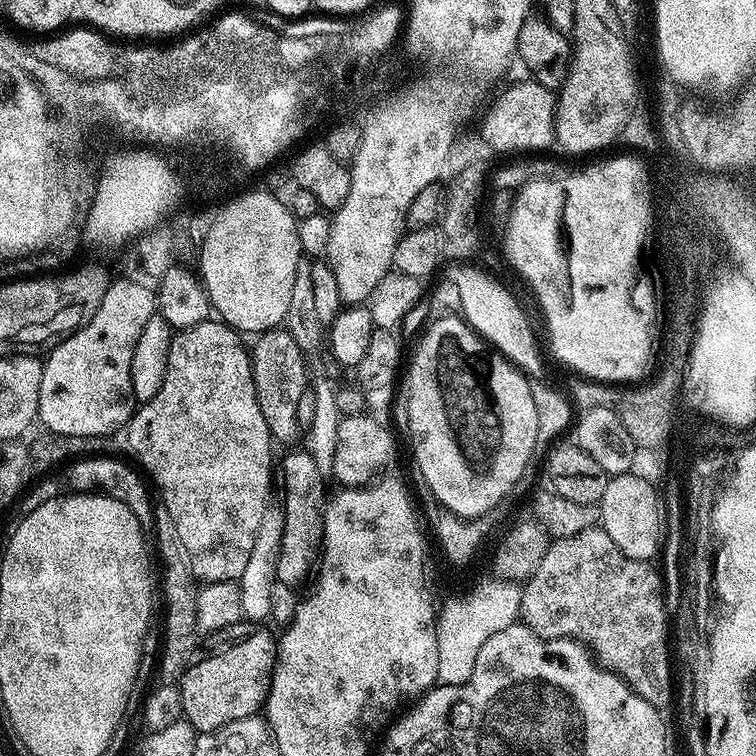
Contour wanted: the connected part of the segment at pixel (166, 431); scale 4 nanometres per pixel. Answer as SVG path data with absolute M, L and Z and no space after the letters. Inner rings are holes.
M209 318L198 326L190 326L186 330L176 332L170 342L170 350L166 358L166 378L162 378L162 386L159 388L158 394L154 394L154 398L143 401L132 413L132 418L126 425L128 452L131 455L136 455L137 461L135 460L135 463L143 469L154 488L154 483L156 483L157 489L155 488L155 491L158 493L159 503L166 510L170 510L170 518L178 530L178 538L182 538L182 546L186 546L186 554L190 558L192 573L196 575L197 581L204 584L230 582L231 580L240 581L242 570L246 570L246 561L250 559L250 550L254 550L254 534L258 534L262 514L266 514L266 510L270 507L268 494L272 490L272 468L274 472L272 448L274 449L274 441L270 430L267 428L266 419L259 409L249 349L247 347L244 349L244 344L240 340L243 340L241 333L216 318Z

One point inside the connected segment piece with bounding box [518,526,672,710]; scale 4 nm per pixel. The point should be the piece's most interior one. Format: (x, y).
(584, 588)

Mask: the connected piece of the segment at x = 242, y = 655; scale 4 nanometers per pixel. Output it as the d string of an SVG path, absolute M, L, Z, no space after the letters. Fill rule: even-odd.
M264 626L257 628L260 629L242 637L237 644L232 644L229 648L214 653L213 656L204 656L201 660L193 659L185 668L183 676L178 681L182 698L182 716L183 719L190 721L197 733L213 732L230 722L238 722L247 716L257 715L265 707L272 685L272 672L276 668L278 640L275 635L272 637Z

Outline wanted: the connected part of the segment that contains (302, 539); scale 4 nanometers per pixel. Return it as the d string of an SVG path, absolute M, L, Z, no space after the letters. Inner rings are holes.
M304 450L285 451L284 461L278 468L284 471L284 525L282 526L282 546L278 554L276 579L279 583L299 589L313 575L317 567L324 542L324 510L326 479L318 474L317 463Z

